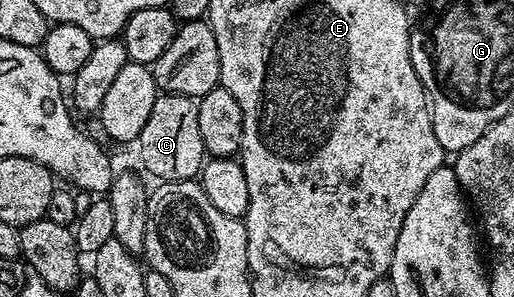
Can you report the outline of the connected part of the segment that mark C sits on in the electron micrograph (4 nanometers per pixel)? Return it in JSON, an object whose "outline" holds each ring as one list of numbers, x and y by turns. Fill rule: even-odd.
{"outline":[[156,95,137,147,144,166,156,176,156,181,195,180,205,163,198,103,190,96]]}

